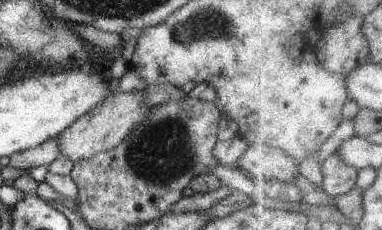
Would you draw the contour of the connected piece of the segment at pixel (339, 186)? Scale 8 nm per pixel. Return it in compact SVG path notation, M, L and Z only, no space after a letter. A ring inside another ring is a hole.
M335 152L329 157L322 169L325 173L324 190L335 199L350 193L358 186L361 170L355 165L349 166L339 153Z

